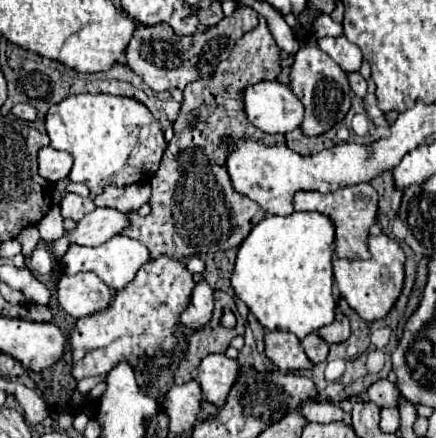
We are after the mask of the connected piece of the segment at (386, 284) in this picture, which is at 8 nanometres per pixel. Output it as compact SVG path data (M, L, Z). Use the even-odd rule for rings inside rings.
M371 235L369 239L369 249L371 249L371 259L367 261L349 261L349 259L335 259L333 261L333 273L335 281L339 287L341 297L347 299L351 309L355 309L361 319L373 323L377 319L383 319L391 307L395 305L401 287L403 287L403 265L405 265L405 255L399 247L397 241L389 239L387 235Z

